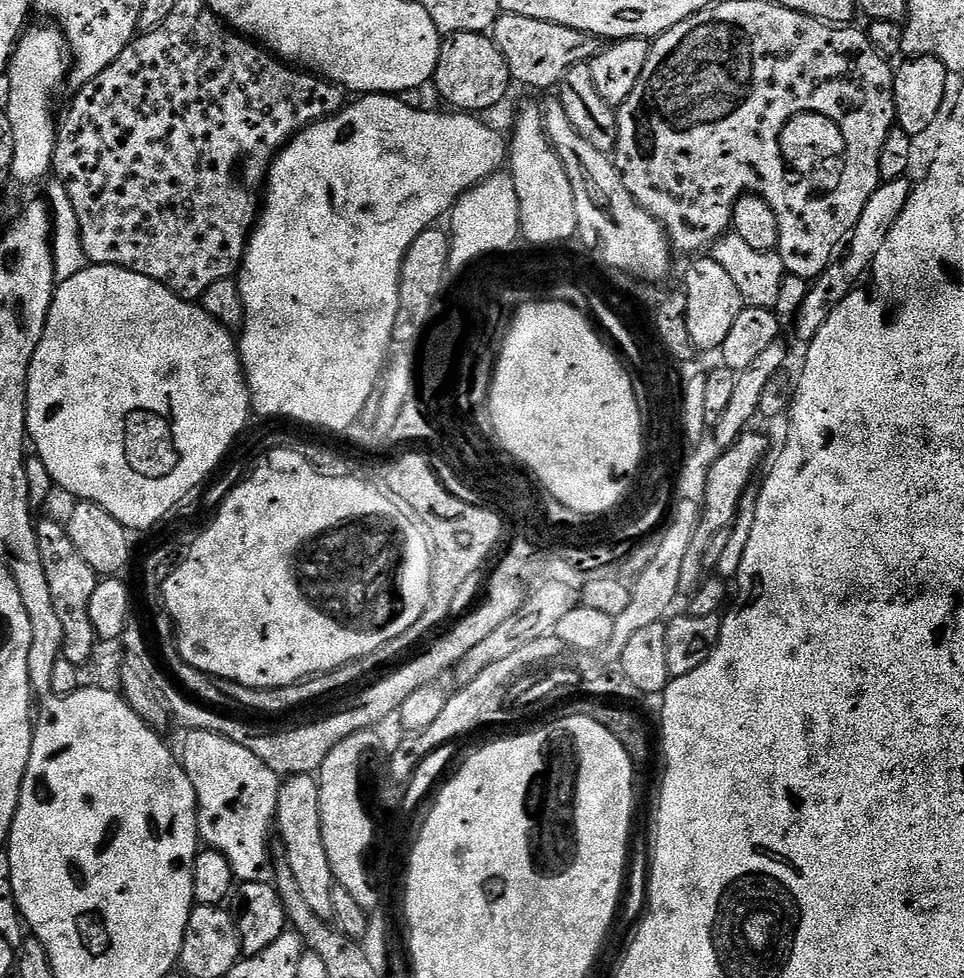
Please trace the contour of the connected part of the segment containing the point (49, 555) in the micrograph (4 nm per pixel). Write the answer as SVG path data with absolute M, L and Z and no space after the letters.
M37 519L36 533L38 550L42 553L42 566L50 586L50 599L54 601L54 610L62 625L63 659L84 666L98 641L93 623L90 622L90 598L98 583L96 571L83 560L82 554L70 539L67 527L61 521L59 524L56 520Z

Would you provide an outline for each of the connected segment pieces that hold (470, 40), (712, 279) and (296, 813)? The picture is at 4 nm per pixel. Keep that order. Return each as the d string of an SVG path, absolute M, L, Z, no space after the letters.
M459 32L444 36L440 45L440 57L436 67L434 85L445 105L456 110L480 110L496 108L508 96L508 87L514 81L502 50L498 50L493 37L483 32Z
M696 258L684 276L682 290L686 294L686 326L690 330L690 338L697 349L715 353L726 342L726 334L734 327L740 309L745 307L743 298L738 294L738 286L718 262L711 258Z
M315 775L289 776L280 785L275 827L282 841L284 853L290 862L290 871L298 887L318 918L335 921L334 886L337 884L330 870L330 858L326 858L326 846L322 843L322 806L320 805L320 781Z

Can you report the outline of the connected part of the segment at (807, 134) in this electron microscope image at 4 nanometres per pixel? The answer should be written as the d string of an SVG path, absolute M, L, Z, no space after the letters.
M820 114L820 118L806 116L794 120L784 134L784 152L788 156L788 168L792 172L804 174L798 184L816 186L816 196L808 196L808 200L826 200L828 196L832 196L842 184L848 170L848 138L844 134L844 128L830 114Z

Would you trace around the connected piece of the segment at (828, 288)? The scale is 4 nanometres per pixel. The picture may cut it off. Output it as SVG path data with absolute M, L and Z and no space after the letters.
M908 178L885 180L880 187L874 190L870 202L866 202L866 210L862 210L862 218L858 218L858 226L854 226L852 235L848 237L842 251L828 265L824 273L811 281L799 315L794 320L796 332L804 339L804 342L810 342L815 338L818 330L822 330L822 326L826 326L826 318L830 318L830 314L834 314L836 307L851 292L856 291L861 281L869 275L874 258L878 258L878 250L882 250L882 245L886 243L886 234L890 234L894 222L898 222L898 218L910 198L914 187L913 181L910 181L911 179Z

